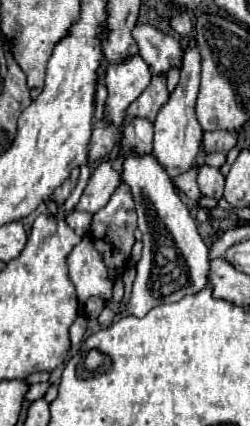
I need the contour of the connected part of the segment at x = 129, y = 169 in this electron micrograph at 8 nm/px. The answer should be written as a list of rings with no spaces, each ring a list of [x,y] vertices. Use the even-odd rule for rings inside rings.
[[[130,154],[130,158],[124,160],[124,180],[132,188],[138,212],[138,228],[144,234],[144,250],[136,266],[136,280],[128,300],[128,312],[132,316],[144,316],[154,306],[178,302],[188,294],[198,294],[208,284],[210,250],[198,234],[196,222],[188,208],[178,198],[168,174],[162,170],[162,166],[158,166],[152,154],[142,158]]]

